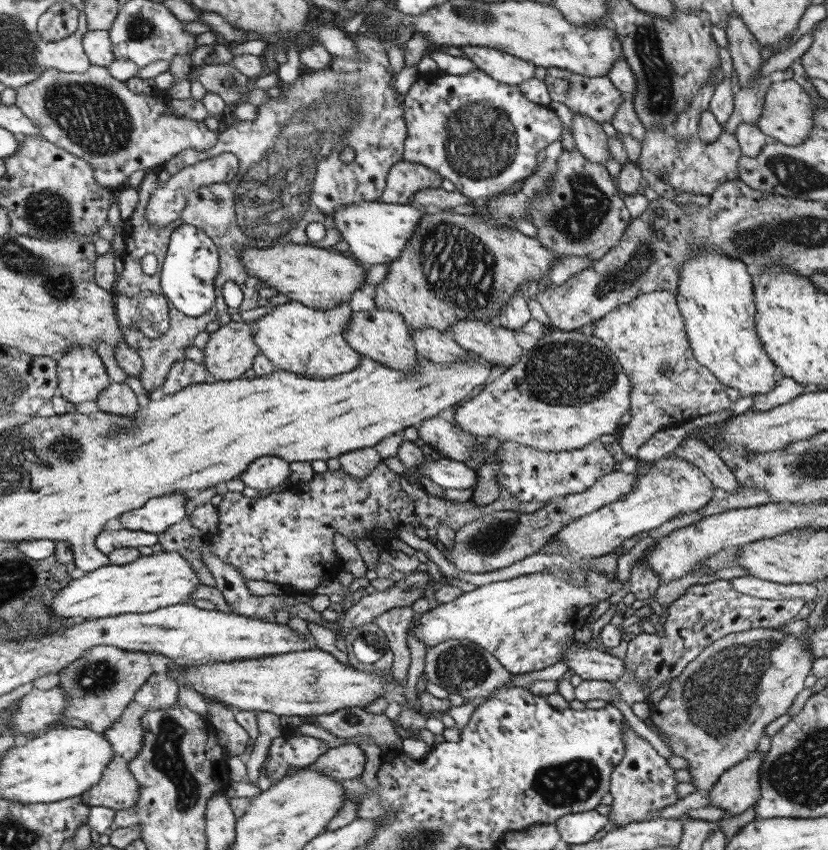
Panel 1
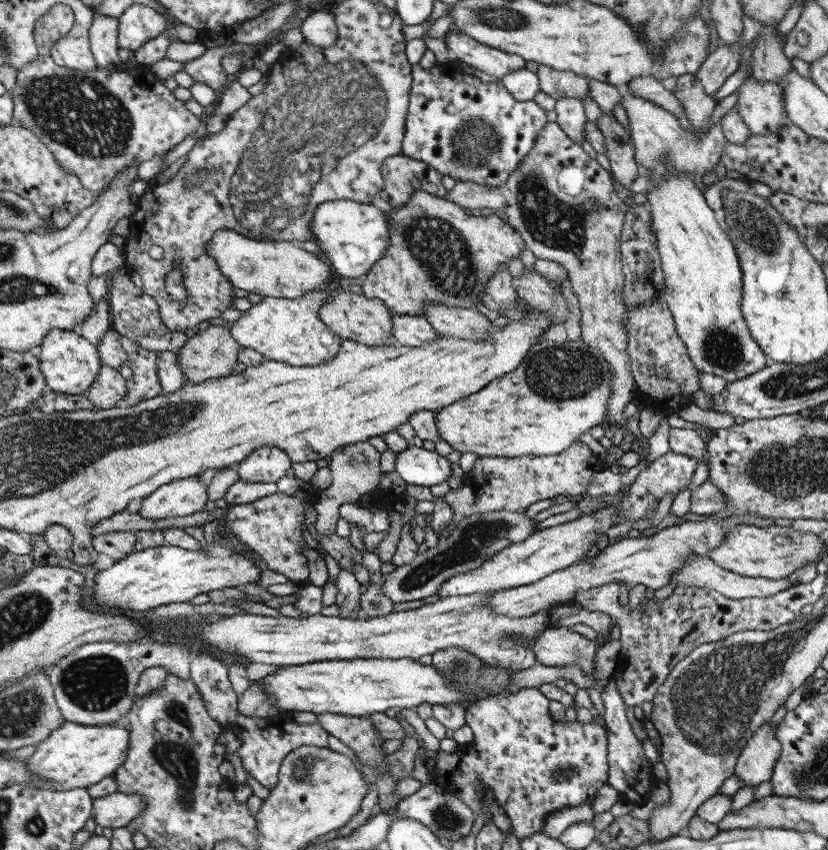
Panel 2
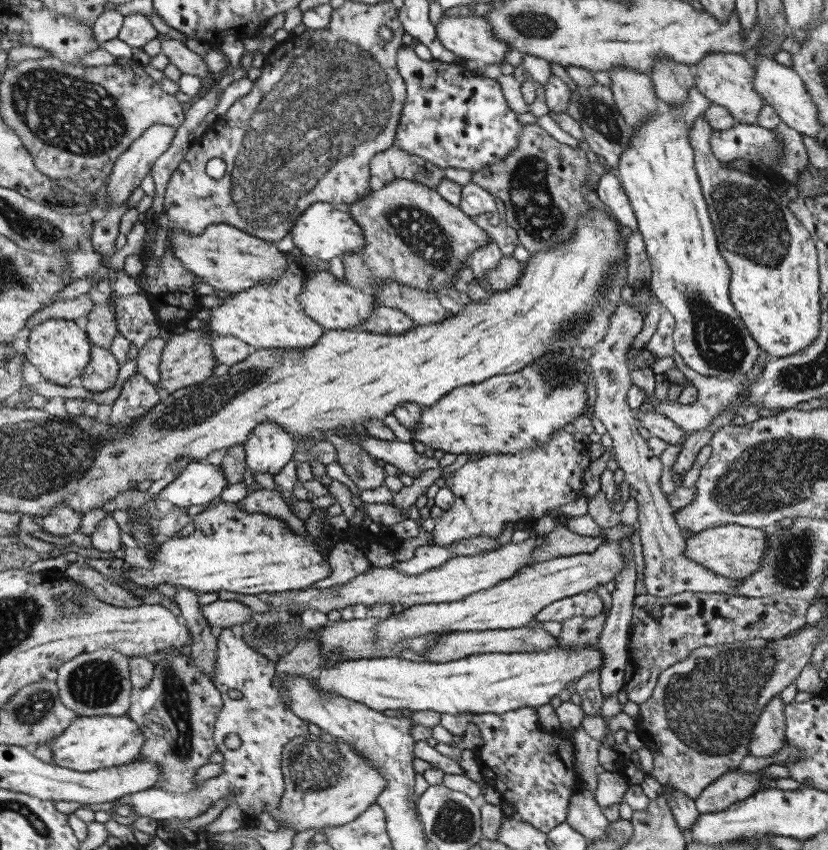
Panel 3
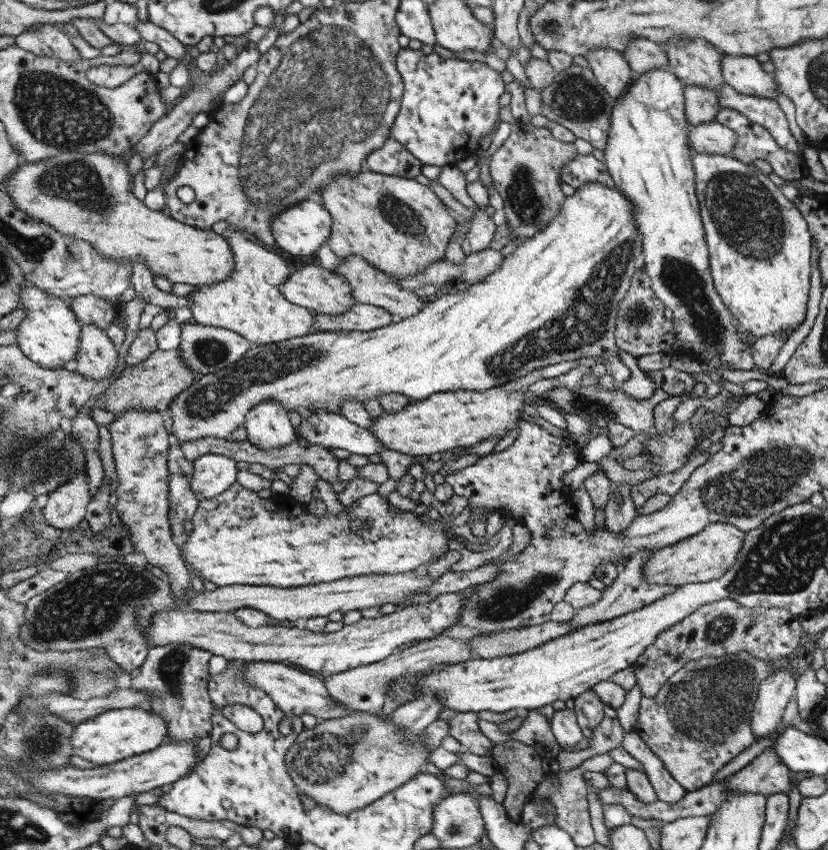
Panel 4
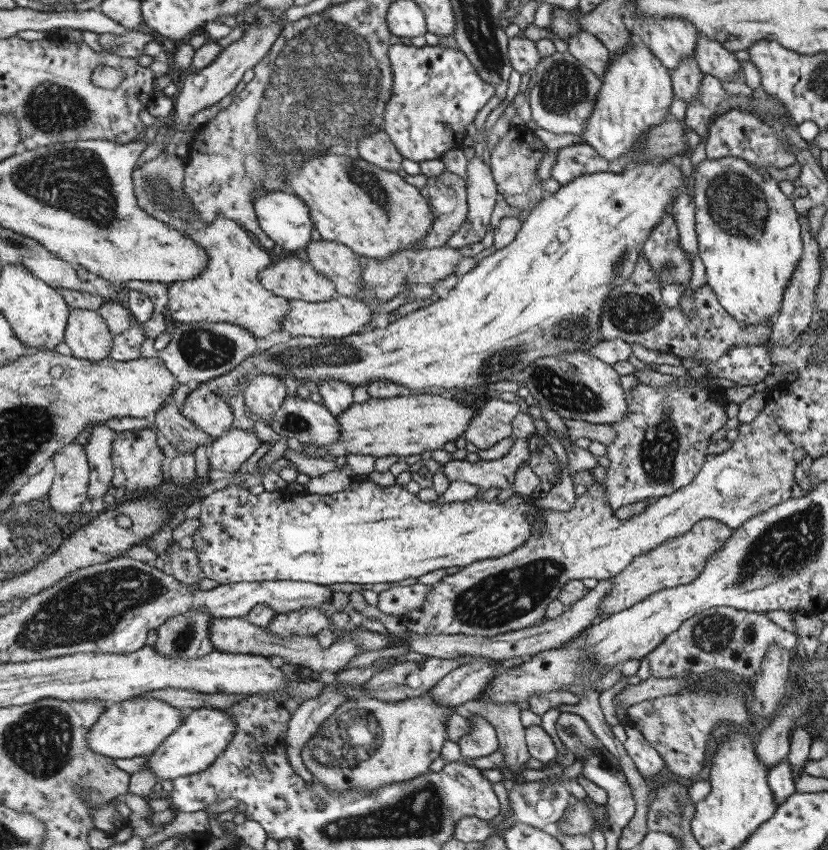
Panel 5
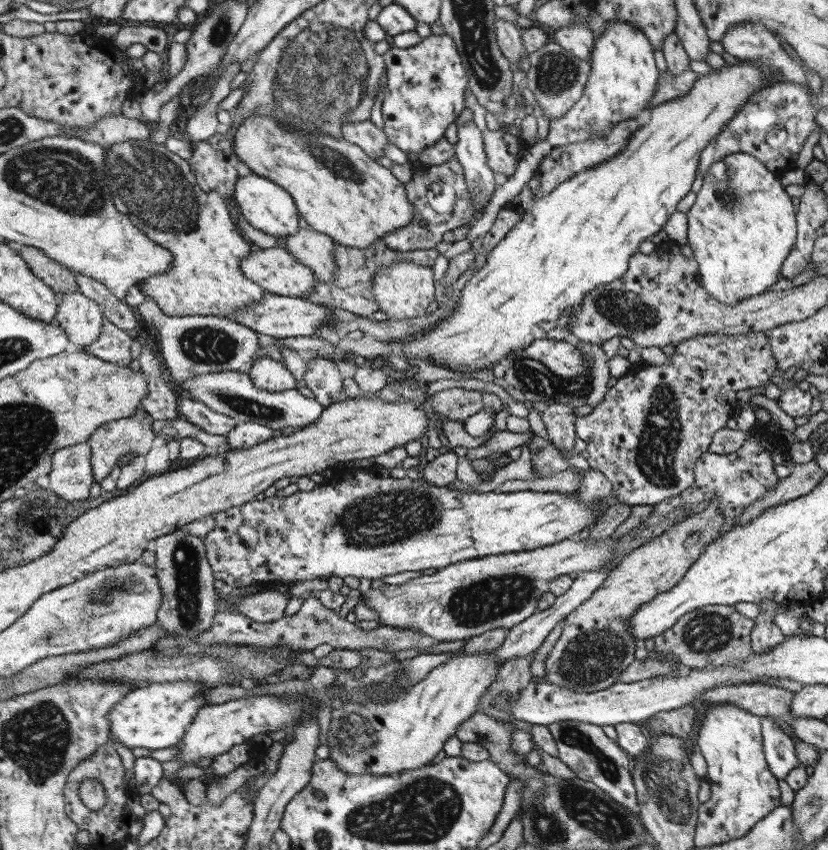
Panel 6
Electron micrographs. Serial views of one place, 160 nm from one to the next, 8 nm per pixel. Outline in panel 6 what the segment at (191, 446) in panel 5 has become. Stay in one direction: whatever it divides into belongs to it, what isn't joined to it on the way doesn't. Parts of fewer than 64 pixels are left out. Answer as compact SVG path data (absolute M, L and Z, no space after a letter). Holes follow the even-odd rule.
M145 352L139 363L140 372L144 376L147 385L147 394L140 400L140 408L145 411L152 420L173 420L178 416L177 397L165 385L159 371L160 363L155 356Z

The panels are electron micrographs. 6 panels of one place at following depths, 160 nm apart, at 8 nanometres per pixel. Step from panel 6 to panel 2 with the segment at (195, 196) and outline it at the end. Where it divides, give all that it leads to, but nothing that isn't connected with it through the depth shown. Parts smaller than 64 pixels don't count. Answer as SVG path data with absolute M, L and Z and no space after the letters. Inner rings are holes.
M337 288L329 293L324 290L313 290L309 294L303 294L297 298L273 298L263 297L260 302L253 303L247 310L243 311L237 320L231 323L229 330L235 342L241 347L259 352L264 359L284 362L291 366L315 366L323 361L331 360L337 356L341 340L327 328L318 317L318 308L334 294L344 292Z

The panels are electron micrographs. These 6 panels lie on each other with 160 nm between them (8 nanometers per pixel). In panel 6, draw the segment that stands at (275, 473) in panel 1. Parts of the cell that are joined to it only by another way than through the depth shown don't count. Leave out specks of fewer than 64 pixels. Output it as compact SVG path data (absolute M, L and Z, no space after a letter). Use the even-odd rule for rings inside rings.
M268 357L253 361L247 373L256 389L277 392L297 387L291 372L281 362Z

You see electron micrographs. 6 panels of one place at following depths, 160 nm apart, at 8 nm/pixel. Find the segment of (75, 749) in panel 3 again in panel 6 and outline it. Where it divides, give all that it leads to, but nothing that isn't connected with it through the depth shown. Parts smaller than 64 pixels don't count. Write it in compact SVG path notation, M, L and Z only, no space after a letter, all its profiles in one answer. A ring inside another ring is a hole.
M165 682L128 691L123 696L123 701L113 706L109 715L112 744L121 741L127 749L144 748L151 752L175 747L186 735L195 713L206 705L203 695L209 689L211 688L199 686L195 682Z

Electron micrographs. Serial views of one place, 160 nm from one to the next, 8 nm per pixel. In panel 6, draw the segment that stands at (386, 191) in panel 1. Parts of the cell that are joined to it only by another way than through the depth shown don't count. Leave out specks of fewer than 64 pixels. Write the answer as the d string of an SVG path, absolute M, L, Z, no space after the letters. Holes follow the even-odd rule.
M370 121L342 122L340 136L359 148L374 160L383 156L383 147L388 139L381 129L377 129Z

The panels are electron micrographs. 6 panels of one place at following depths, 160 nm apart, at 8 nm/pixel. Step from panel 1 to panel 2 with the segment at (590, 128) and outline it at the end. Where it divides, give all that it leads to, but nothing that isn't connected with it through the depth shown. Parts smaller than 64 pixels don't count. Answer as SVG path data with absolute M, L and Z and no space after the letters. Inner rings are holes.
M560 97L554 101L556 123L559 128L575 143L578 144L583 136L583 124L586 122L583 105L579 99Z

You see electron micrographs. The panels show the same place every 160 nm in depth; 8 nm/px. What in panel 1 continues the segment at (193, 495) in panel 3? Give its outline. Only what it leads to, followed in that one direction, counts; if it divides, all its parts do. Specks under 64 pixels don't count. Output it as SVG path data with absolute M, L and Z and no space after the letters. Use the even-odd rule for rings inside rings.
M169 494L165 497L150 498L138 509L125 512L119 518L125 530L160 533L167 526L179 522L185 514L184 494Z

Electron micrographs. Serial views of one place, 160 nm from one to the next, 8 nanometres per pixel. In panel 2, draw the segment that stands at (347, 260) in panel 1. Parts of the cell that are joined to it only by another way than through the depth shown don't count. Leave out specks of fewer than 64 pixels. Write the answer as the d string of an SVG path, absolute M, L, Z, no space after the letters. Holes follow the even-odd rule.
M217 230L205 246L205 253L217 263L217 269L234 288L262 297L297 298L313 290L325 290L325 284L333 281L333 276L325 264L313 254L305 252L299 244L291 241L260 242L245 238L233 230Z

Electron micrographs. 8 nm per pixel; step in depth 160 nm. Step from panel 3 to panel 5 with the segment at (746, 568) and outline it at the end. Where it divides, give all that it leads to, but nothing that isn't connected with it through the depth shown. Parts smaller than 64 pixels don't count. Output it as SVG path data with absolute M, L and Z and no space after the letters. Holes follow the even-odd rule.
M701 519L681 536L669 539L633 558L624 569L610 579L610 589L606 597L603 597L598 604L600 618L604 619L610 614L625 610L658 590L691 582L702 571L707 557L710 557L710 554L714 553L730 537L731 533L732 529L722 522L715 519Z

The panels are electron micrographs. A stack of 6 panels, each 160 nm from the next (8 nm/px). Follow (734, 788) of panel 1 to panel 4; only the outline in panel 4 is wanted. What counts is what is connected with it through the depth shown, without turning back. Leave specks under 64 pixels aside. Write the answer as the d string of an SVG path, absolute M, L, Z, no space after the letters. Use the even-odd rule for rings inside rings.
M777 669L759 684L750 716L753 737L765 738L776 731L785 705L794 697L795 682L791 669Z

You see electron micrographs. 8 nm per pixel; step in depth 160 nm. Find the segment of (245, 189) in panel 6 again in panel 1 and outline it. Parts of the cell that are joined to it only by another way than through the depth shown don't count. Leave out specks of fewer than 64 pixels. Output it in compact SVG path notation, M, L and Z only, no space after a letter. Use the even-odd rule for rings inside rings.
M379 200L373 202L359 202L359 204L349 204L339 210L335 210L333 224L335 231L339 232L341 241L349 245L346 251L347 256L355 259L363 269L372 265L387 265L395 261L403 250L403 246L409 242L409 238L415 234L415 226L419 220L425 216L423 211L403 204L386 204Z

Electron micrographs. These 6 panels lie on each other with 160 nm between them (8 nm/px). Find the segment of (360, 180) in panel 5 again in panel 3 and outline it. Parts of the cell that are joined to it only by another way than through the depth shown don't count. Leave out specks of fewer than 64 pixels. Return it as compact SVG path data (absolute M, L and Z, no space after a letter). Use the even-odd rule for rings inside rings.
M402 178L386 182L379 190L369 191L344 209L348 210L363 235L361 250L357 254L345 254L342 258L344 279L351 287L361 288L371 295L377 294L377 288L385 284L385 281L393 281L399 286L409 286L421 291L438 285L449 288L458 270L468 266L471 254L492 241L486 230L477 227L472 218L445 202L437 191Z

